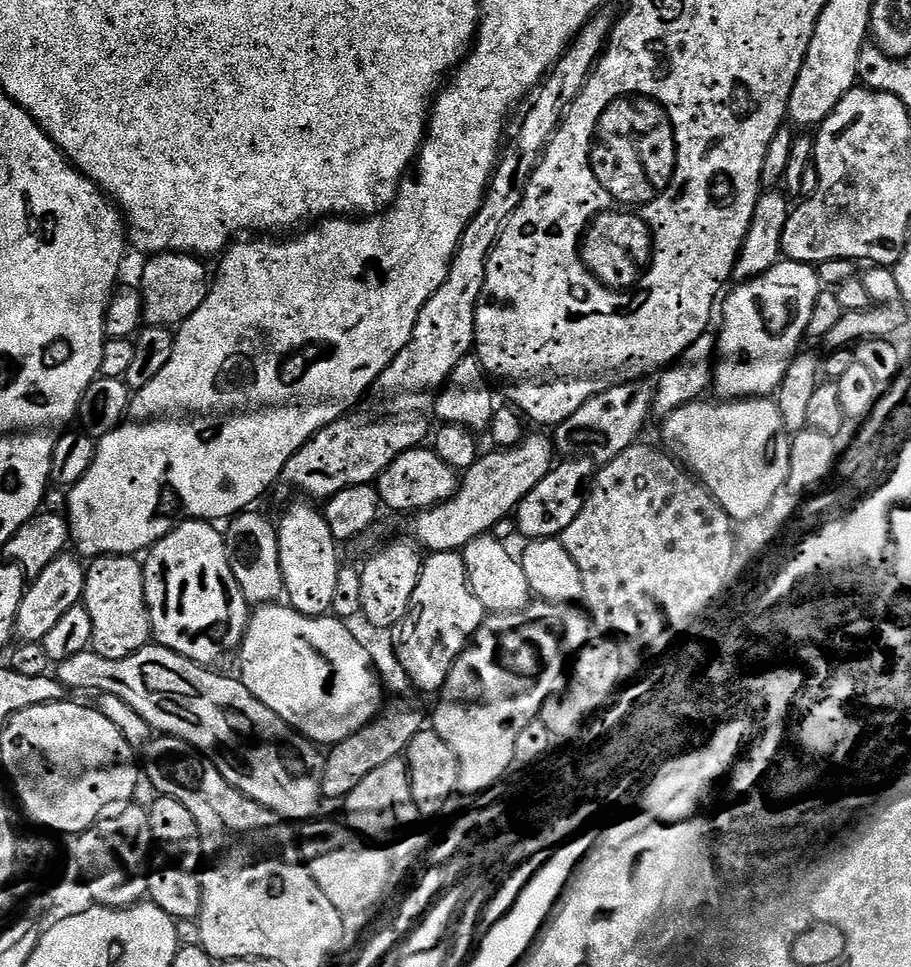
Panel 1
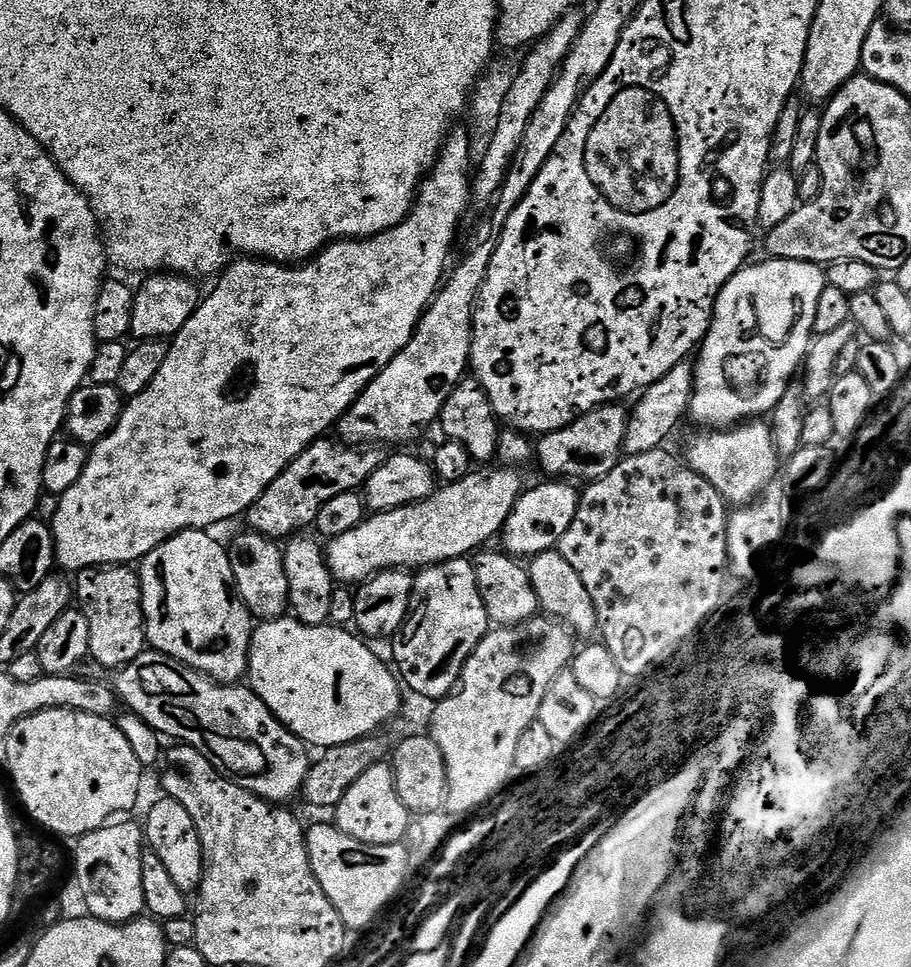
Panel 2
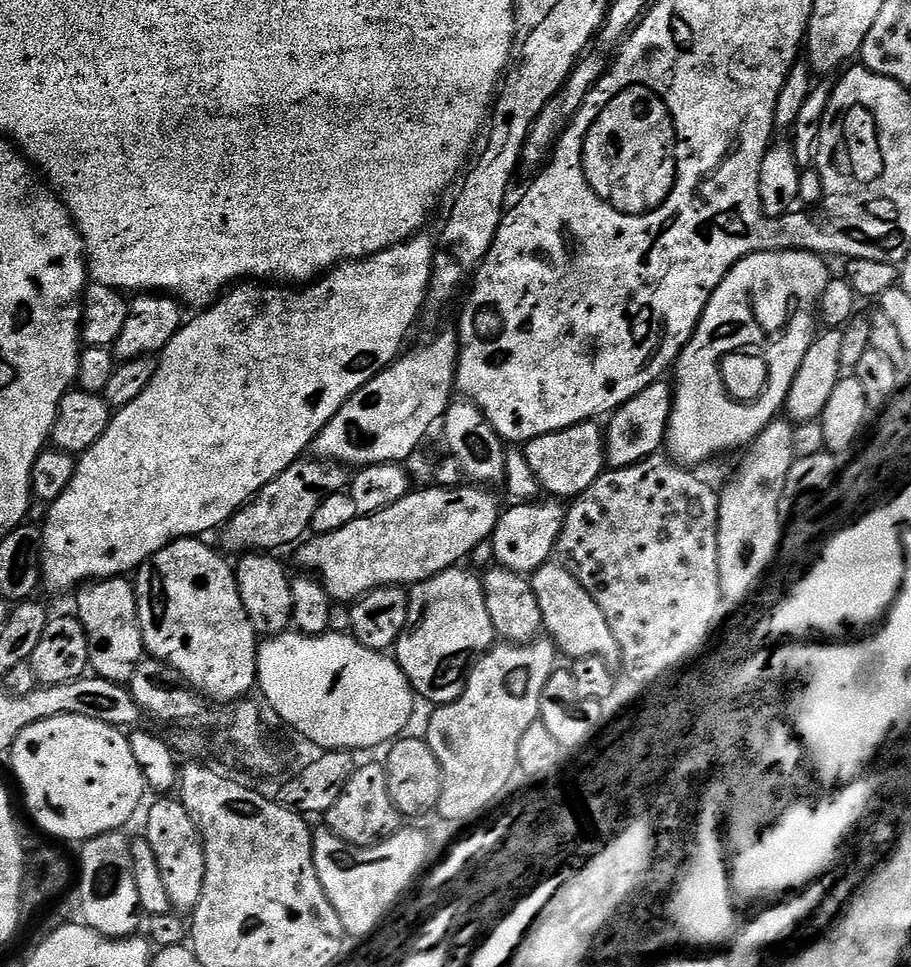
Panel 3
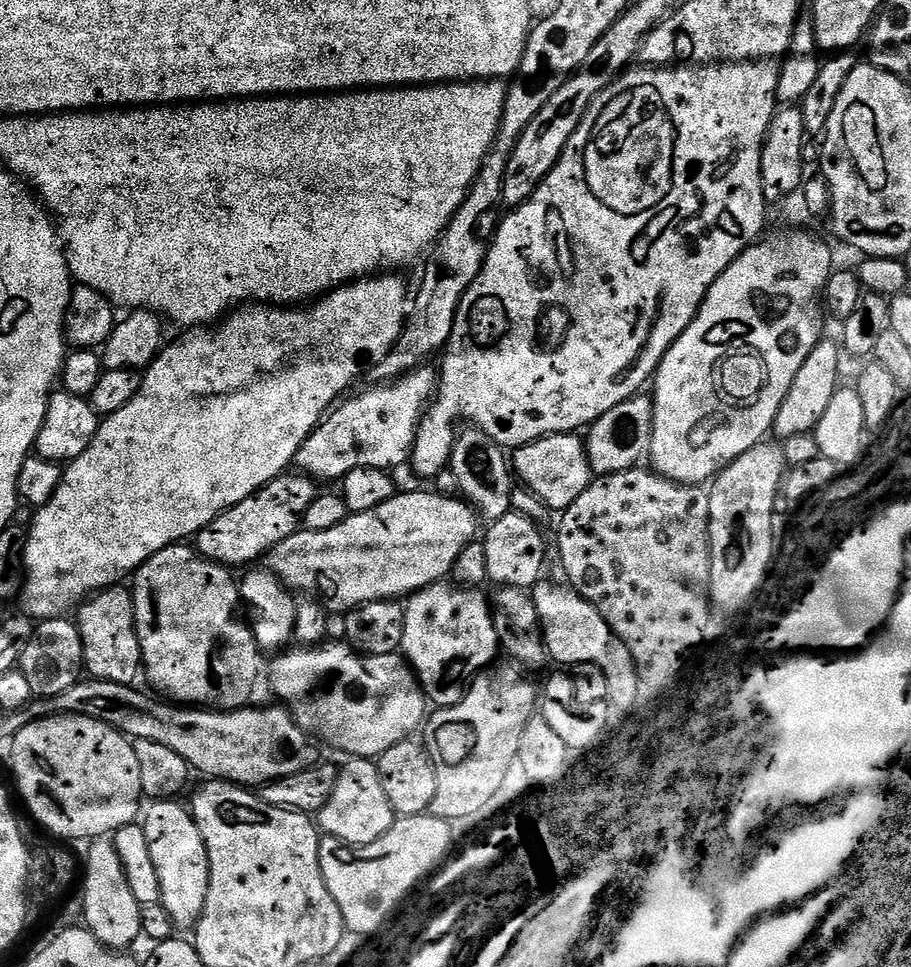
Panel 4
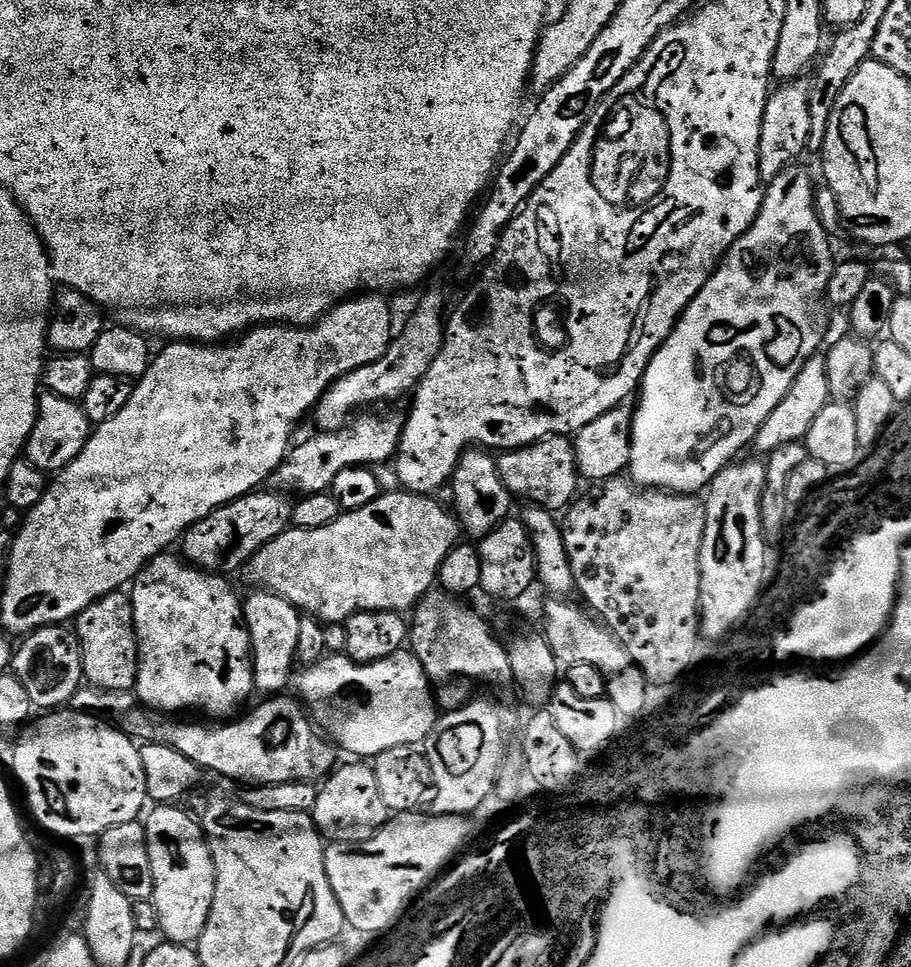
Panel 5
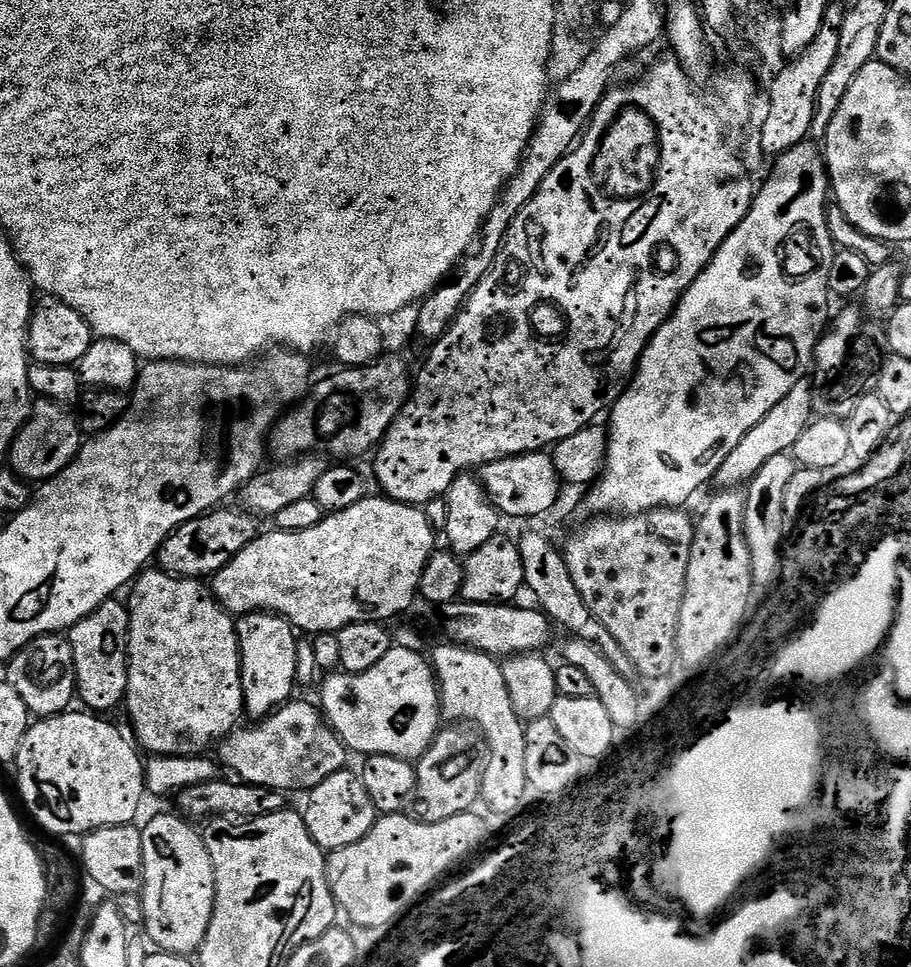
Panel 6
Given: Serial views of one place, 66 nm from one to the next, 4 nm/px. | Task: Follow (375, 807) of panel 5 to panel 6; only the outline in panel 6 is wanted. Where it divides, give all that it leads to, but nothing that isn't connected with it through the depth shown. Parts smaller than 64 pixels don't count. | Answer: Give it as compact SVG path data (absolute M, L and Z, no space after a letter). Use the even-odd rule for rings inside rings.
M345 770L338 774L330 774L326 782L314 786L308 793L308 801L302 807L302 815L306 822L306 830L310 830L310 838L325 853L337 852L346 846L354 846L376 825L378 813L366 786L355 771Z

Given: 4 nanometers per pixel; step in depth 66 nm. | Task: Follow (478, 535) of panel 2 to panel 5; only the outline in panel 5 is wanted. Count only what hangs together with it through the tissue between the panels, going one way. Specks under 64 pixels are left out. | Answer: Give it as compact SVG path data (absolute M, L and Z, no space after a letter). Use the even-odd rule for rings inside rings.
M407 490L395 491L385 491L377 500L370 502L370 506L362 506L353 512L344 512L337 520L330 522L326 526L318 526L314 530L289 527L287 532L283 532L278 538L274 538L274 542L266 542L266 546L262 546L262 550L258 550L253 554L251 560L246 565L249 582L256 584L252 586L255 586L257 589L273 592L282 598L286 598L286 602L290 602L300 609L304 616L313 616L314 619L320 621L323 625L343 624L344 621L359 612L398 612L404 614L409 610L415 609L417 603L433 591L440 575L440 568L446 562L446 554L450 549L456 547L461 539L462 529L455 515L431 495L409 492Z

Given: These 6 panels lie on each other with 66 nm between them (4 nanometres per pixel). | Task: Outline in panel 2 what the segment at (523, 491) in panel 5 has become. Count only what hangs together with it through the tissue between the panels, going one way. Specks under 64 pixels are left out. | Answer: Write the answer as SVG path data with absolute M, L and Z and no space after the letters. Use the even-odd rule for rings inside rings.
M623 403L603 404L601 408L582 414L574 422L539 437L540 445L534 448L534 456L540 459L540 468L548 478L567 478L572 482L591 482L610 474L622 459L624 439L628 425L627 407Z

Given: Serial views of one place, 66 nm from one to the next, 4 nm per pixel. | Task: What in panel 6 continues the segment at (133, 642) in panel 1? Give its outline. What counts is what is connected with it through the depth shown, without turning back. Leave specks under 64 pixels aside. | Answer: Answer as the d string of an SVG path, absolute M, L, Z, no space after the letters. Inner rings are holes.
M113 598L94 609L89 616L72 625L67 633L74 650L76 694L85 709L96 714L108 714L111 708L124 704L128 689L128 639L130 614L127 603Z

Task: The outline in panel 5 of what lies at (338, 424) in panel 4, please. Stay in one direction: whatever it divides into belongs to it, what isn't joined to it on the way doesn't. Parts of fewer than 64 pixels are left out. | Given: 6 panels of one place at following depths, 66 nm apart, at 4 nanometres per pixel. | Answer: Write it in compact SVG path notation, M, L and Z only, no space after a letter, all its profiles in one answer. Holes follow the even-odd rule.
M368 414L357 415L353 424L352 421L345 423L344 428L336 432L321 431L318 436L312 436L300 445L297 443L272 472L271 487L280 494L297 492L295 495L300 498L313 496L315 492L328 492L334 478L338 478L342 470L377 466L376 464L384 464L387 460L389 463L400 444L405 417L384 416L379 420L376 416L364 415Z

